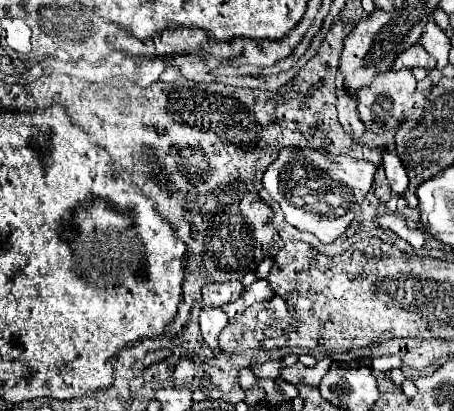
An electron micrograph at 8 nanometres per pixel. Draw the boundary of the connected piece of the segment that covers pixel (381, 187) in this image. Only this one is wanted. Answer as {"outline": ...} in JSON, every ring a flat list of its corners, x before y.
{"outline":[[380,165,378,171,376,171,376,179,374,179,374,193,378,197,380,203,386,203,390,197,392,197,392,189,386,181,386,175,384,175,384,167]]}

